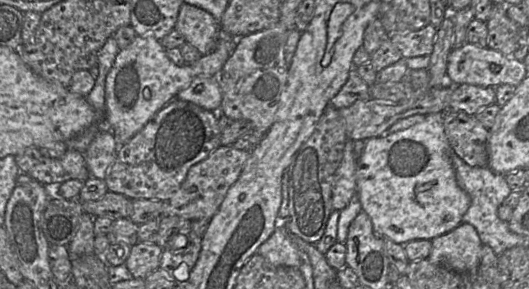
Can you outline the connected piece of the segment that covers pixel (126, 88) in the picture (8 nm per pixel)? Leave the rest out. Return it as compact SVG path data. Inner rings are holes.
M136 35L129 46L121 49L106 78L105 122L119 145L128 142L158 111L176 98L198 76L213 76L222 71L230 53L215 48L193 63L176 65L166 54L161 41L152 35Z

